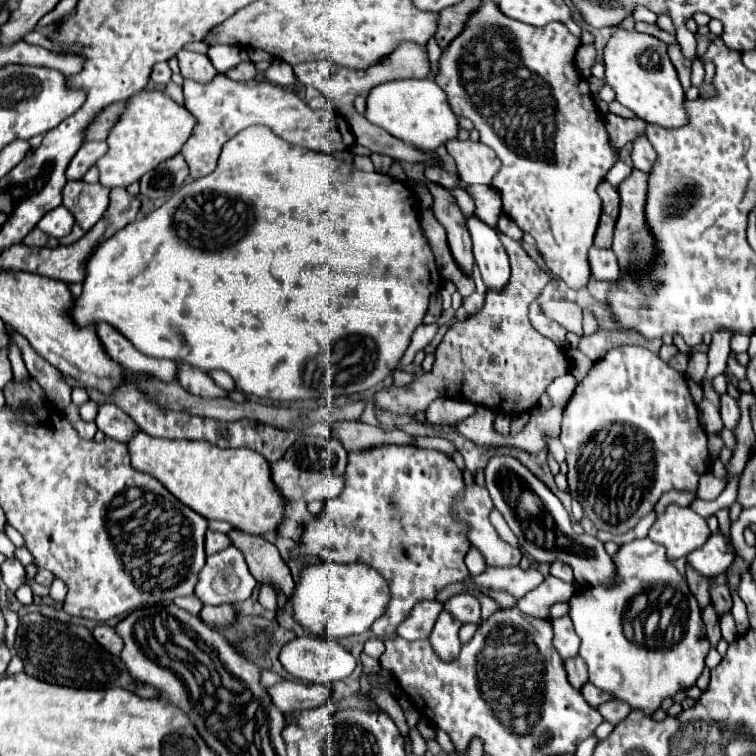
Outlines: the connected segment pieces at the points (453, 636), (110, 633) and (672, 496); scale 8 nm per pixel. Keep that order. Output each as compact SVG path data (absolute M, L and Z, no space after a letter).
M441 611L441 615L437 617L437 623L433 627L433 633L429 635L431 647L433 651L443 659L443 661L453 661L459 651L461 651L461 643L457 639L459 627L463 623L457 621L453 615L449 615L447 611Z
M97 625L93 629L93 637L97 639L99 645L103 645L109 653L113 655L119 655L121 649L123 649L123 639L119 637L119 633L115 631L115 627L109 627L109 625Z
M671 491L671 493L665 493L665 495L659 499L659 503L655 505L655 513L661 515L661 513L667 509L669 503L677 503L677 505L681 505L681 507L689 507L689 503L691 503L695 497L697 497L695 493L687 493L687 491Z

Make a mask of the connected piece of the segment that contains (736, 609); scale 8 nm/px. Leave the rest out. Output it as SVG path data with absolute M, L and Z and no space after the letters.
M735 589L732 593L732 608L731 613L733 615L736 628L739 634L745 633L749 628L749 617L745 603L738 595L738 589Z

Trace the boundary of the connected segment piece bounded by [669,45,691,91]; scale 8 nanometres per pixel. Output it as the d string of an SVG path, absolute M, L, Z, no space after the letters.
M669 45L669 57L671 57L671 61L673 61L673 65L675 65L677 73L679 73L681 85L683 85L685 91L687 91L687 89L691 87L691 61L683 57L679 45Z

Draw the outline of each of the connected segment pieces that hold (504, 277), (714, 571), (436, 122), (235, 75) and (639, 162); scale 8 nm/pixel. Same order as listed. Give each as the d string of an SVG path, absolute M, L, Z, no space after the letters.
M477 217L467 219L467 229L473 239L475 263L479 265L483 283L487 285L487 289L503 289L503 285L507 285L511 277L511 269L507 251L503 249L497 231Z
M713 533L701 549L695 549L687 555L687 563L703 577L715 577L719 573L725 573L731 561L733 551L727 547L721 533Z
M431 77L387 81L387 85L377 85L367 97L365 117L373 125L389 131L393 137L425 153L435 151L437 147L445 145L447 139L455 139L459 135L459 119L455 113L451 113L451 107L447 105L447 95Z
M245 61L245 63L239 63L237 67L229 69L225 75L229 75L235 81L247 81L247 79L255 79L257 67L255 67L253 61Z
M639 137L635 143L633 143L633 165L635 169L643 171L643 173L649 173L651 171L651 165L655 165L655 149L653 145L647 141L647 137Z

